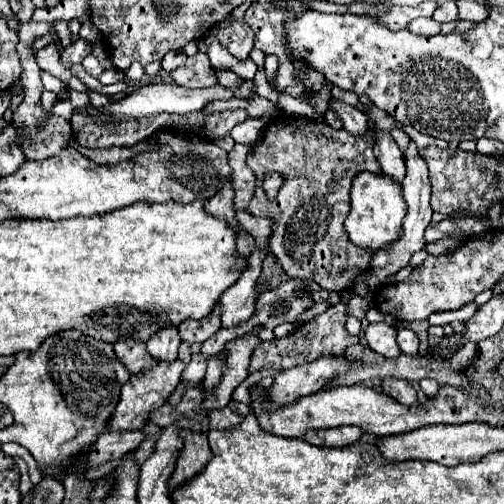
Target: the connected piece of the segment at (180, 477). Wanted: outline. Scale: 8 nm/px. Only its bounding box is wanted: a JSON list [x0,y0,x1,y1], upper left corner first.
[169,429,211,489]

